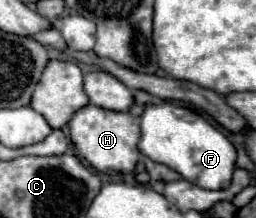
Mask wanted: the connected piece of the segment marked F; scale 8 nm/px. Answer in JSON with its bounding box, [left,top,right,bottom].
[138,103,236,189]

